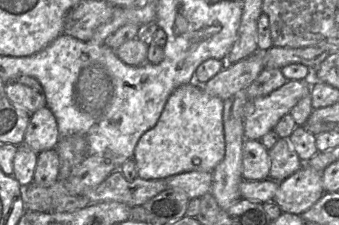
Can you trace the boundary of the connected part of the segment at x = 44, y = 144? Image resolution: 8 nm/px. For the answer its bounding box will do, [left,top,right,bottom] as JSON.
[23,106,59,153]

